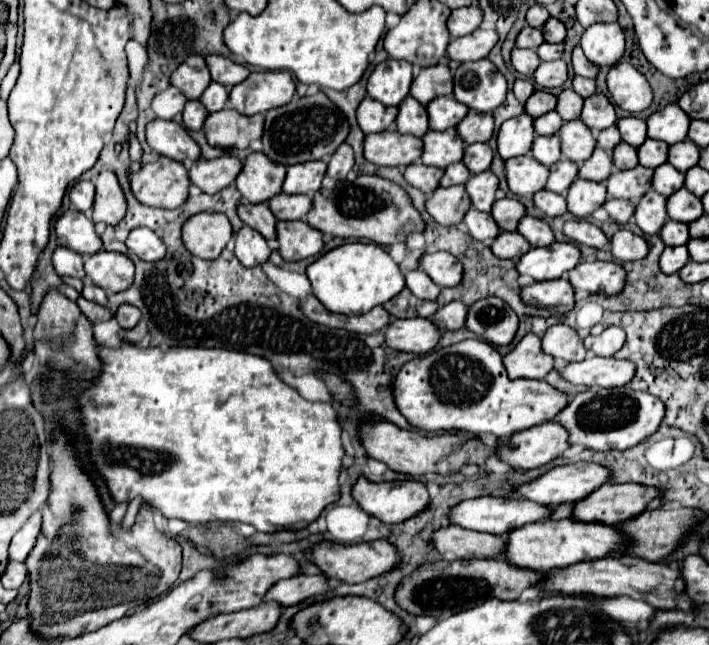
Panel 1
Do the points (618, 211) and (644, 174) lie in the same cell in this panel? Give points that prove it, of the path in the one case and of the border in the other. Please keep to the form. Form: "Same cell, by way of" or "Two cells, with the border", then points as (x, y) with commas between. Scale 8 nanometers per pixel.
Two cells, with the border (607, 197), (624, 199), (636, 203)

